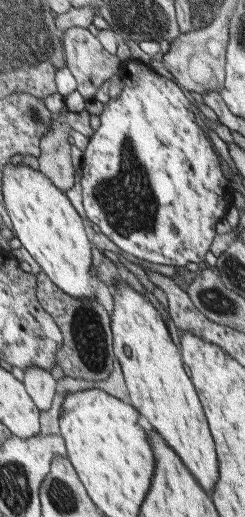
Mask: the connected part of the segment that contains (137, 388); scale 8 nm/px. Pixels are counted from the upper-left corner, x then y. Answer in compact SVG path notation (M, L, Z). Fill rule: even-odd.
M116 282L111 287L113 309L111 329L114 335L112 346L130 397L130 404L140 411L144 423L154 429L179 455L180 462L196 474L196 482L204 490L212 490L218 468L214 444L206 426L206 417L191 380L188 380L178 348L172 344L168 330L160 314L150 302L124 282Z

